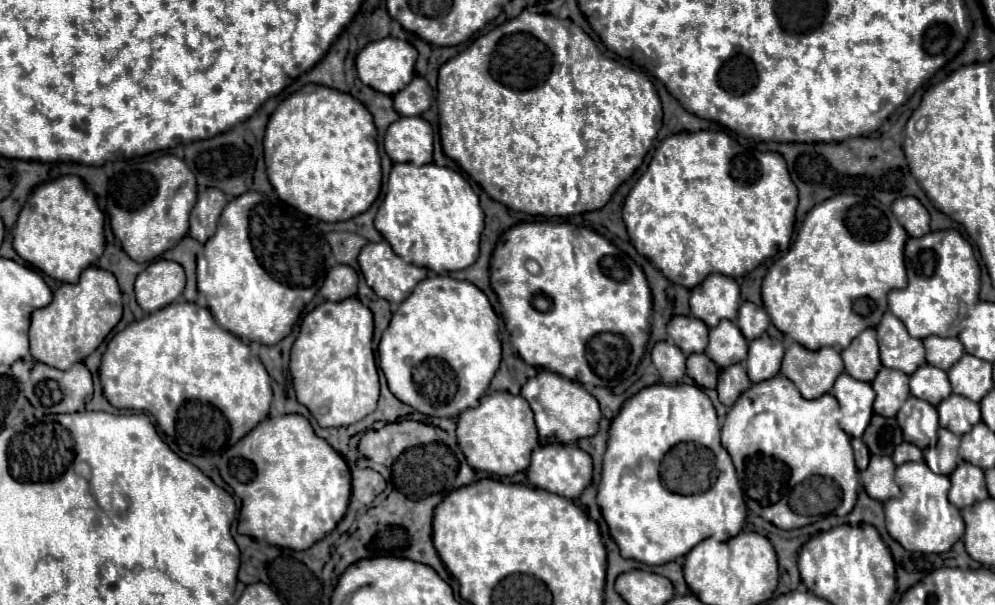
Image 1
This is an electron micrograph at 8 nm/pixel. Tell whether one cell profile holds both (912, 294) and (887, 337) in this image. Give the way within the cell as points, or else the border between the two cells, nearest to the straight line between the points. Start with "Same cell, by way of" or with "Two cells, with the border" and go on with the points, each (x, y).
Two cells, with the border (887, 311), (890, 311), (904, 323), (910, 336), (923, 340)

